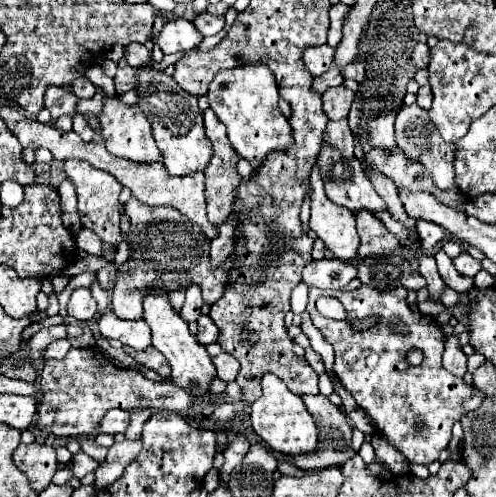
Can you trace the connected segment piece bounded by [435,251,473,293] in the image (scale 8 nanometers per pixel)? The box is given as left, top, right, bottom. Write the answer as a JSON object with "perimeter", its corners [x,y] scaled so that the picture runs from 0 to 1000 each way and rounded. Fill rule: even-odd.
{"perimeter":[[[881,505],[877,521],[881,521],[881,537],[885,537],[885,549],[889,549],[889,561],[897,565],[897,573],[917,581],[921,590],[938,590],[954,577],[954,561],[921,549],[921,541],[913,537],[913,525],[897,513],[897,505]]]}

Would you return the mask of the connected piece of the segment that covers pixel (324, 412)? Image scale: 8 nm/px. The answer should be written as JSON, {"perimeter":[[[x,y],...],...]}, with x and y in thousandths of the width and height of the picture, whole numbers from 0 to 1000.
{"perimeter":[[[627,795],[627,799],[611,799],[619,827],[635,839],[639,863],[643,863],[643,895],[647,887],[659,879],[659,891],[651,891],[651,899],[643,899],[639,907],[631,907],[627,915],[567,915],[567,924],[575,930],[595,932],[603,944],[611,948],[627,948],[627,944],[659,944],[659,940],[683,940],[696,936],[696,928],[704,928],[716,907],[708,903],[708,855],[700,851],[700,839],[692,835],[692,827],[683,819],[675,819],[659,799],[651,795]]]}

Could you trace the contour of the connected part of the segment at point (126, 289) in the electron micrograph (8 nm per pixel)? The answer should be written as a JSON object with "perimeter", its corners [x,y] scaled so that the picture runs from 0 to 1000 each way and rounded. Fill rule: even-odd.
{"perimeter":[[[264,396],[248,412],[248,429],[260,437],[260,449],[264,449],[264,457],[256,465],[256,477],[252,477],[256,493],[264,497],[264,513],[240,537],[236,565],[232,565],[232,577],[228,577],[224,614],[228,614],[228,626],[240,642],[260,642],[260,646],[284,642],[284,634],[288,634],[288,598],[296,590],[308,590],[308,586],[345,590],[345,586],[377,581],[381,573],[401,573],[413,610],[429,614],[450,598],[454,577],[458,577],[462,545],[474,537],[474,521],[458,517],[442,537],[429,541],[425,529],[421,529],[421,481],[417,481],[417,473],[409,473],[401,453],[385,449],[369,429],[353,425],[349,416],[296,416],[284,404],[276,404],[272,396]]]}

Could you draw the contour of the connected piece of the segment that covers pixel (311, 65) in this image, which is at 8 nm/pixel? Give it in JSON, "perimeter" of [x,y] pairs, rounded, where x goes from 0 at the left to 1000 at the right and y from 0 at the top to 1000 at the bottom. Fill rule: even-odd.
{"perimeter":[[[643,91],[643,95],[619,95],[611,103],[611,127],[619,131],[619,143],[631,155],[651,151],[655,143],[663,143],[667,127],[671,127],[671,111],[675,99],[663,91]]]}

